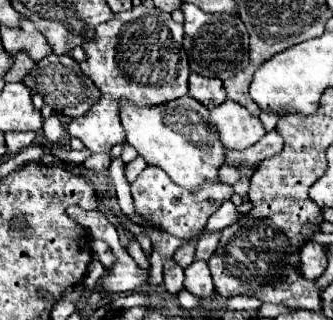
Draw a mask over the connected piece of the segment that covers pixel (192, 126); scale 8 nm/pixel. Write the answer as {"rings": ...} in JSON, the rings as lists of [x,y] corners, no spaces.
{"rings":[[[191,96],[159,106],[137,106],[131,100],[119,100],[121,124],[125,128],[125,140],[147,160],[151,166],[159,166],[169,174],[175,184],[187,190],[195,190],[203,180],[217,180],[217,168],[223,164],[223,144],[209,124],[209,110]]]}

